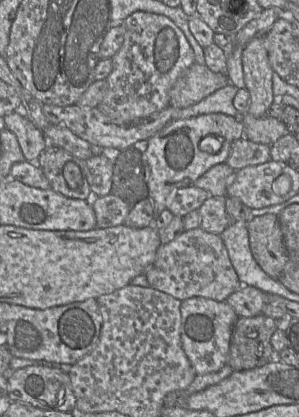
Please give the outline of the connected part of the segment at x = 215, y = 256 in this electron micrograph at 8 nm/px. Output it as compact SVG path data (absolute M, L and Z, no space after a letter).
M201 227L183 231L171 242L161 244L156 252L155 260L144 274L150 287L180 301L192 297L225 301L242 285L221 235L206 232Z

